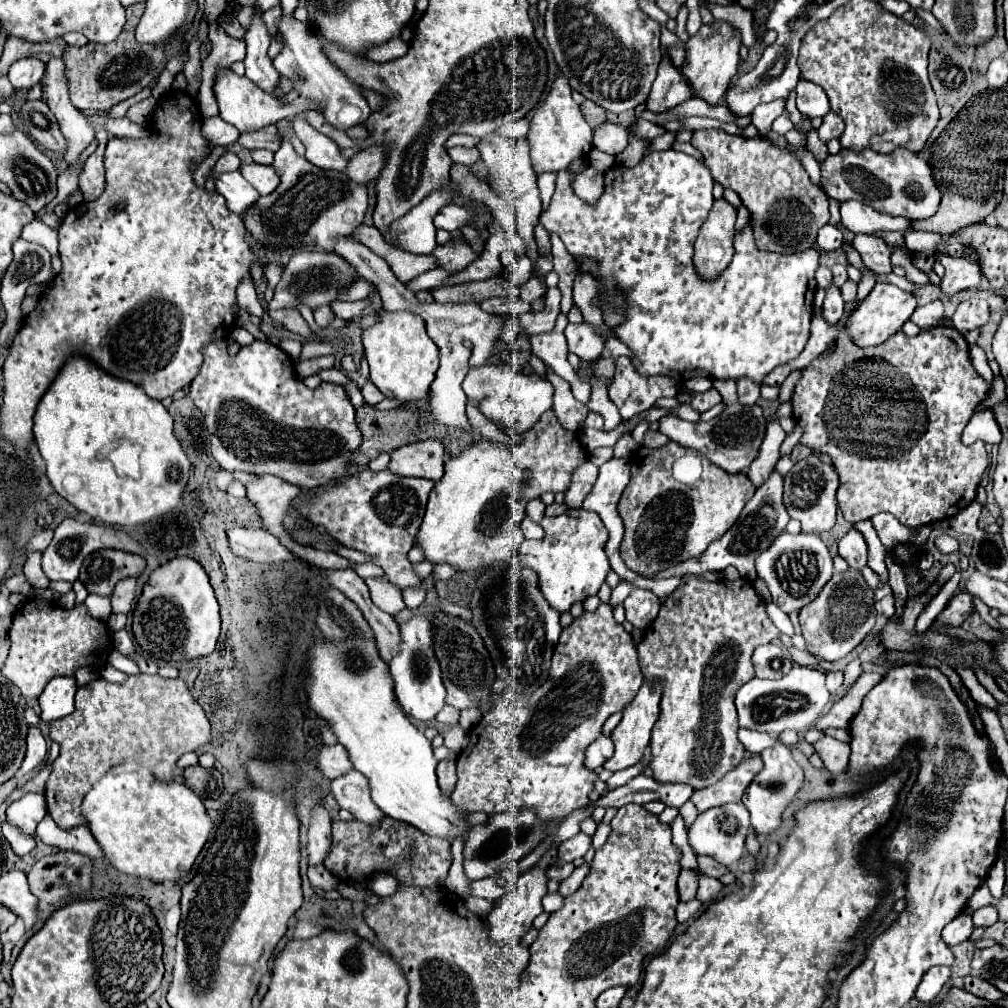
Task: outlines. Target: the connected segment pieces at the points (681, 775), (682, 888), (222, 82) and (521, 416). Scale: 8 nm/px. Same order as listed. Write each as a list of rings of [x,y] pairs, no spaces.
[[[686,576],[686,584],[680,586],[674,594],[670,594],[662,608],[660,608],[660,614],[656,616],[656,620],[644,630],[644,636],[642,636],[642,642],[636,646],[638,648],[638,662],[640,662],[640,670],[642,670],[642,676],[644,680],[654,680],[654,682],[660,682],[662,684],[662,702],[660,702],[660,720],[656,722],[656,726],[652,728],[652,740],[650,740],[650,750],[652,750],[652,760],[650,760],[650,770],[652,770],[652,778],[656,782],[672,782],[672,784],[690,784],[692,790],[700,790],[700,788],[706,788],[706,786],[712,786],[716,784],[716,780],[720,780],[720,776],[728,774],[732,768],[736,768],[740,764],[740,760],[744,758],[744,746],[740,744],[736,732],[738,732],[738,716],[736,716],[736,708],[734,708],[734,694],[736,694],[736,688],[740,688],[740,684],[744,684],[744,680],[752,680],[754,676],[754,668],[752,668],[752,652],[756,646],[760,644],[768,644],[772,642],[774,638],[778,638],[778,628],[770,622],[768,614],[766,614],[766,602],[756,594],[754,586],[740,578],[736,582],[726,582],[726,580],[720,580],[720,582],[714,582],[714,584],[708,584],[708,582],[702,582],[698,580],[696,576]]]
[[[682,870],[678,876],[678,894],[682,902],[694,900],[698,890],[698,874],[696,870]]]
[[[226,70],[226,72],[222,72],[216,78],[214,94],[216,94],[218,106],[220,106],[220,118],[226,120],[226,122],[230,122],[232,126],[236,126],[240,134],[242,132],[262,130],[262,128],[266,128],[270,124],[276,124],[282,118],[292,120],[298,112],[314,110],[314,106],[316,106],[316,104],[308,104],[308,100],[302,100],[302,98],[296,98],[292,104],[280,104],[280,100],[272,98],[270,94],[266,94],[264,90],[260,90],[254,82],[250,82],[246,76],[238,76],[232,70]]]
[[[484,364],[470,368],[462,388],[490,422],[500,422],[506,430],[518,436],[528,432],[540,416],[552,408],[552,384],[536,374],[528,376],[526,372],[516,370],[512,364]]]

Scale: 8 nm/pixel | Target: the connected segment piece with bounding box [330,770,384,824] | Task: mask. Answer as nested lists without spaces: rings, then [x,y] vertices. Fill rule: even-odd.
[[[350,770],[344,776],[338,776],[330,782],[330,790],[338,806],[352,812],[356,820],[366,824],[376,824],[382,820],[384,814],[370,798],[368,778],[364,778],[360,772]]]

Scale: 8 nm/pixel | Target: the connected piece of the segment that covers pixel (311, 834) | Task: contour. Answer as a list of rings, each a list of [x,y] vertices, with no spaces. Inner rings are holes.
[[[318,804],[312,810],[312,824],[308,828],[308,862],[310,866],[318,866],[324,864],[330,846],[332,846],[332,834],[330,834],[330,826],[332,820],[328,816],[328,812],[324,810],[322,804]]]

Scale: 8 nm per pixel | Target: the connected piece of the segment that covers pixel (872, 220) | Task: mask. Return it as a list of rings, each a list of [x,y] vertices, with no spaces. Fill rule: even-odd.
[[[848,200],[840,206],[842,222],[846,224],[848,230],[854,234],[872,234],[876,230],[898,230],[904,232],[912,228],[912,220],[898,218],[898,216],[880,216],[880,212],[872,212],[866,204],[860,204],[858,200]]]

